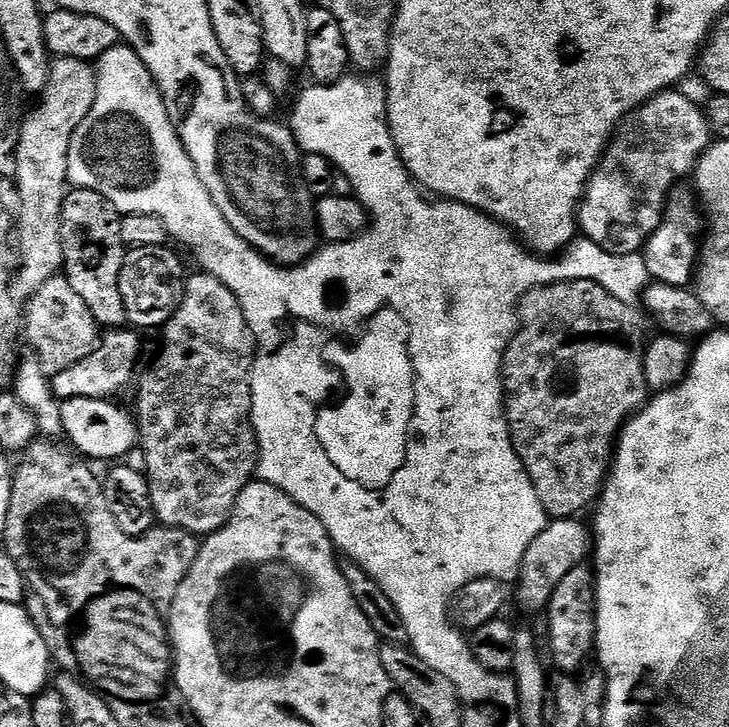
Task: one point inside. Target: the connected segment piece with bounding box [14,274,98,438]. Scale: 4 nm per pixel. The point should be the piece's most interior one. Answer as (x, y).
(60, 330)

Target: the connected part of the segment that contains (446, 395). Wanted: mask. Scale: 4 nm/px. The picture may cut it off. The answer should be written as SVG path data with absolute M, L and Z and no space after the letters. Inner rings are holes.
M117 46L106 50L106 54L102 54L99 58L94 104L90 106L90 114L82 118L82 122L70 138L67 183L72 188L89 188L102 194L102 198L109 200L113 208L121 214L150 214L158 218L162 226L166 226L168 235L173 241L185 244L192 251L193 258L204 267L201 269L207 275L218 278L218 282L222 282L232 291L244 315L244 324L254 341L250 379L252 429L256 435L255 475L263 483L282 490L294 502L298 502L298 506L310 510L310 514L320 519L333 545L341 553L344 551L348 555L345 557L351 563L366 570L370 579L384 591L386 598L392 603L393 610L396 611L399 627L408 635L407 643L416 657L430 671L442 674L442 678L446 678L450 686L456 688L457 697L465 705L484 706L489 703L487 700L495 698L496 691L500 688L499 682L496 681L499 680L497 673L486 670L472 657L472 650L461 629L455 627L448 618L448 604L452 601L452 595L471 580L489 576L501 582L508 582L508 579L511 581L520 571L526 546L530 546L530 542L534 542L534 538L542 534L550 519L542 502L538 502L538 494L514 450L512 437L508 435L502 383L506 333L509 331L508 315L511 312L513 315L521 298L530 290L547 284L560 284L563 280L589 280L602 286L602 290L614 294L618 302L629 306L637 305L650 283L646 262L640 252L615 256L602 250L602 246L583 238L573 240L563 253L555 258L545 258L525 248L509 229L498 221L491 220L485 212L465 204L456 204L452 200L441 199L439 202L433 202L425 198L421 189L410 179L392 141L388 129L388 94L385 81L381 77L379 80L376 74L345 74L341 80L333 84L311 87L297 98L296 105L292 108L290 127L292 137L296 139L297 149L304 154L324 156L339 175L341 172L348 179L348 184L352 187L351 195L360 201L365 213L370 217L370 223L354 239L321 247L302 264L291 266L273 264L268 257L251 248L242 238L238 238L238 234L234 234L234 230L222 218L222 214L218 214L210 194L206 194L206 186L202 186L194 170L194 162L190 162L190 154L186 154L170 122L170 114L166 114L166 106L156 89L155 80L133 48Z

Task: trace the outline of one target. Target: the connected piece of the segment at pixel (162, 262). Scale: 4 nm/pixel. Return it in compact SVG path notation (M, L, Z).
M168 246L163 248L133 248L124 257L122 270L120 271L120 294L127 323L133 329L163 329L164 325L168 323L168 320L174 314L176 305L180 303L182 289L186 279L186 271L184 272L179 258L170 249L171 247Z

